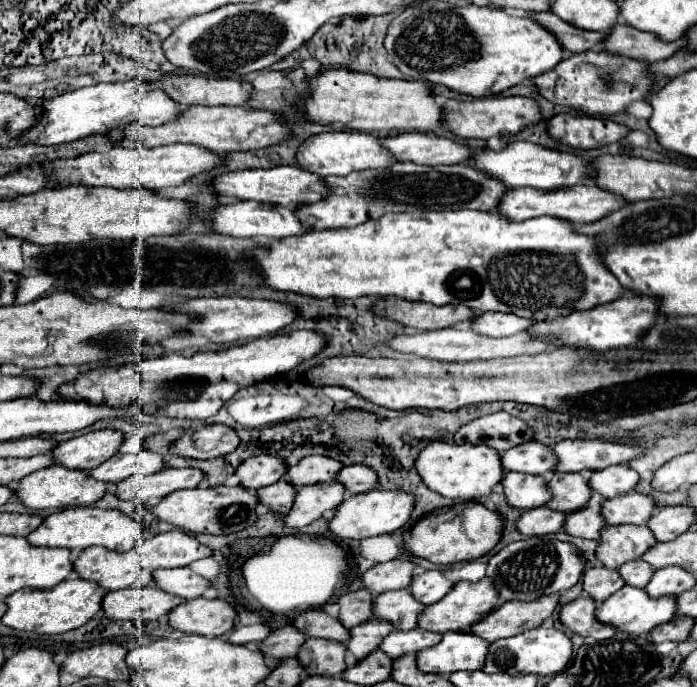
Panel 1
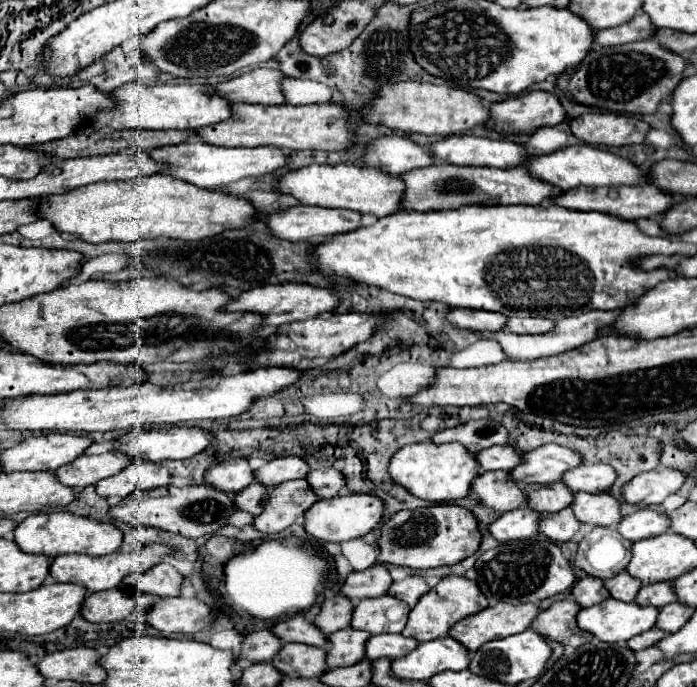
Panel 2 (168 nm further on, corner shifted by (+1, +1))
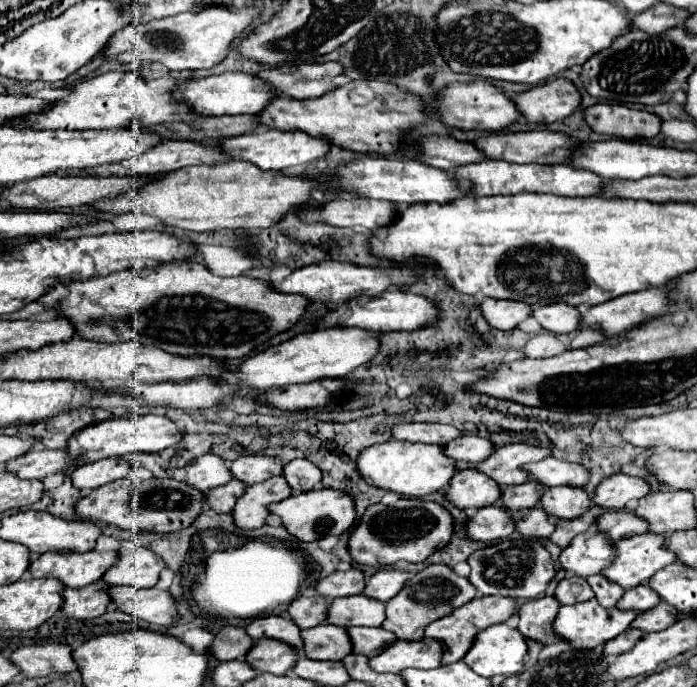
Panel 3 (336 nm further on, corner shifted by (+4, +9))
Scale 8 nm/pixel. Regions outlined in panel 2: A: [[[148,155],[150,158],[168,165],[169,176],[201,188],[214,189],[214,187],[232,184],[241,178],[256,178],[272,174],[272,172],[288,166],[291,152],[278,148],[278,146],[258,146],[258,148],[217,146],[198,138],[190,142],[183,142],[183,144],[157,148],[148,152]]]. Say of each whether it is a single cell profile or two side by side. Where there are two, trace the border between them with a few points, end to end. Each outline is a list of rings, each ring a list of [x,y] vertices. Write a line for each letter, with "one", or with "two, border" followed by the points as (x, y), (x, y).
A: one

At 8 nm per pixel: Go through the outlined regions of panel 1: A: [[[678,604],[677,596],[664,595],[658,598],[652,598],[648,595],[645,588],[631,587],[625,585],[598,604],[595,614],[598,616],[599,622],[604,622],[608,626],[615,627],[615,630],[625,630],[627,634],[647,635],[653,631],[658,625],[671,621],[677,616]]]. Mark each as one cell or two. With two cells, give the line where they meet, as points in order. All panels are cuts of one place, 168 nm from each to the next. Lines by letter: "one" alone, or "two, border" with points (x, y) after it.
A: one

